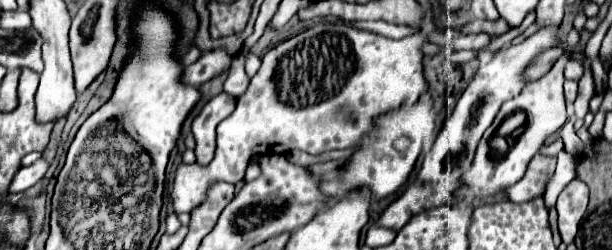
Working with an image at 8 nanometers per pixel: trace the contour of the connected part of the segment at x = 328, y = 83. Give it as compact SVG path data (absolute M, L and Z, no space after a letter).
M320 22L304 30L302 34L268 50L262 58L258 74L250 80L246 94L238 98L236 110L216 128L218 138L214 160L206 166L188 166L185 163L178 166L172 190L176 214L192 212L196 204L202 204L204 192L208 192L208 188L216 184L216 180L224 180L234 186L240 184L244 180L246 164L254 154L286 154L292 150L322 154L326 150L350 148L368 136L376 116L384 116L410 100L418 102L424 96L430 96L430 86L424 78L422 68L422 46L426 42L428 36L424 32L406 36L402 40L390 40L378 34L348 28L342 22Z

